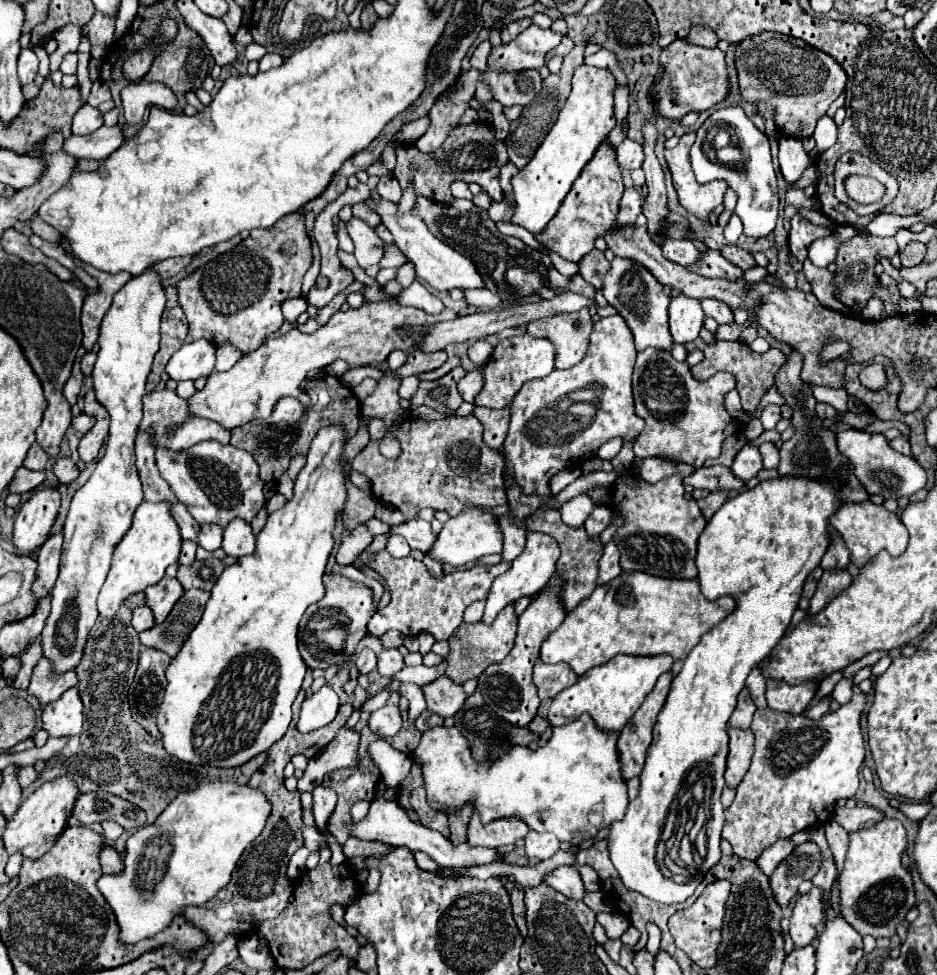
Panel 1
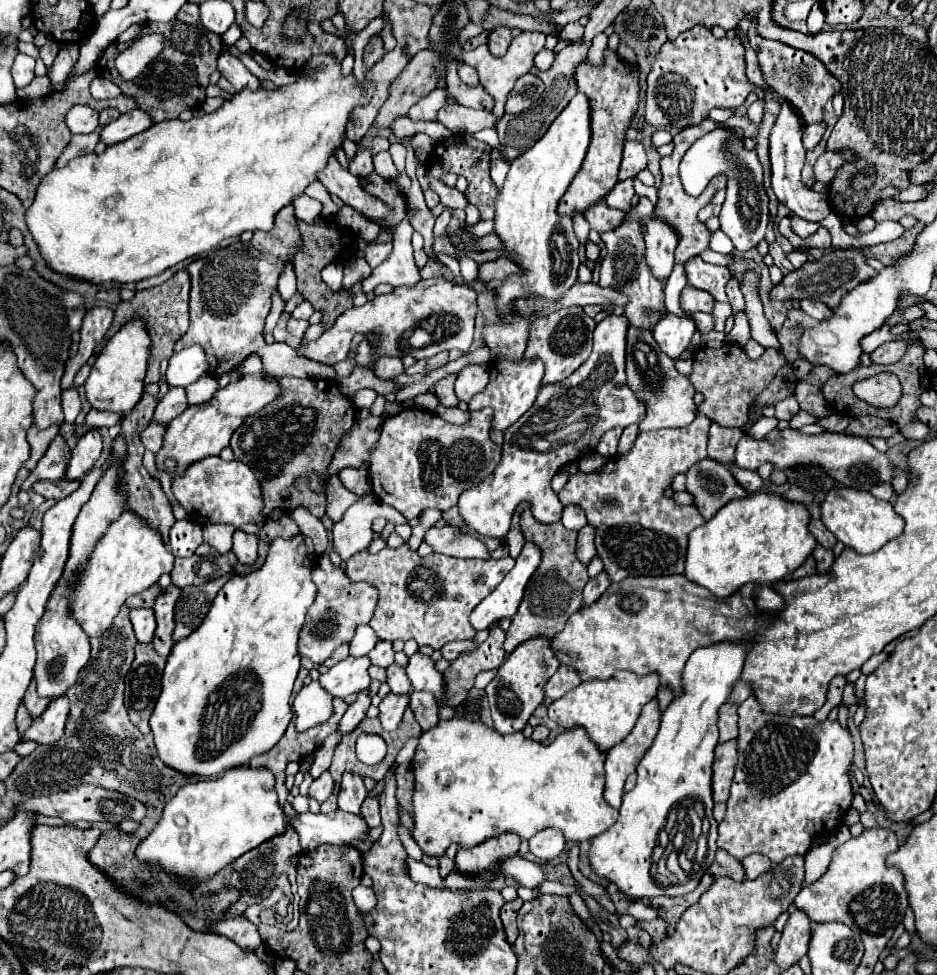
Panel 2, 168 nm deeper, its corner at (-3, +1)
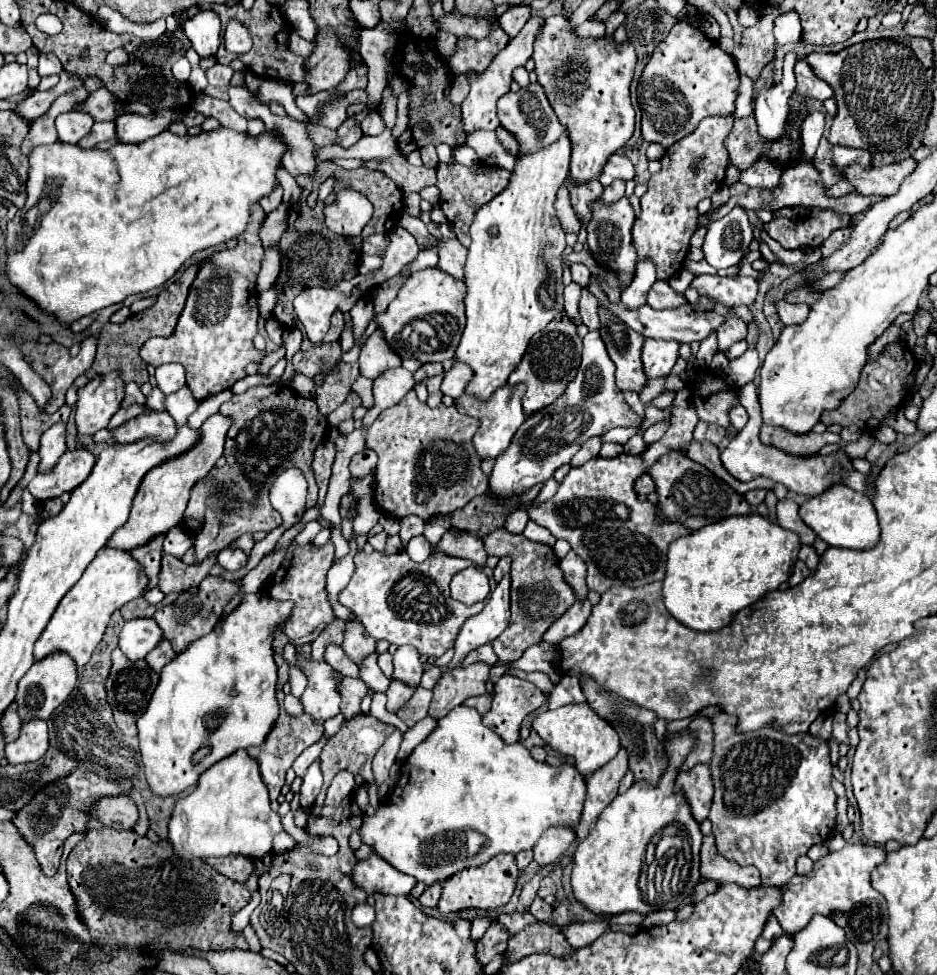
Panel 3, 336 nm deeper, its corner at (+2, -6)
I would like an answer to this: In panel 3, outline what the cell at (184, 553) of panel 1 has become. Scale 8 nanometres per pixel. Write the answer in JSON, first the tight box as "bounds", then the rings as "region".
{"bounds":[164,526,194,558],"region":[[[176,526],[164,538],[164,552],[180,558],[188,548],[192,548],[192,544],[194,544],[194,536],[190,536],[184,526]]]}

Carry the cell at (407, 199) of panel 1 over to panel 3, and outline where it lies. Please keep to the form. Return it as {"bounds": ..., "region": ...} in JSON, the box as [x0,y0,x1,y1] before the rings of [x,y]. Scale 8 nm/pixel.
{"bounds":[498,82,564,156],"region":[[[536,82],[526,88],[520,88],[518,92],[504,94],[498,100],[498,118],[500,126],[506,128],[516,138],[516,142],[520,142],[520,156],[542,150],[544,146],[550,146],[564,134],[564,128],[558,122],[552,106],[548,104],[542,86],[538,86]]]}

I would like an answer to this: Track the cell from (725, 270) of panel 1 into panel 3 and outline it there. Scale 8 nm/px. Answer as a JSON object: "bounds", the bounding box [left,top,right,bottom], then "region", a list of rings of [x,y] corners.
{"bounds":[718,314,746,352],"region":[[[734,314],[726,320],[726,324],[722,324],[718,328],[718,350],[720,352],[728,352],[728,348],[738,342],[738,340],[744,340],[746,338],[746,324],[736,318]]]}

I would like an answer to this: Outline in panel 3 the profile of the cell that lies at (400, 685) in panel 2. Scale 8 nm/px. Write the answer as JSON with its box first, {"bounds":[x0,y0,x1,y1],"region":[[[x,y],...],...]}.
{"bounds":[358,654,391,692],"region":[[[370,654],[368,658],[364,658],[358,664],[360,671],[360,678],[368,685],[368,687],[375,692],[386,692],[391,681],[384,678],[384,674],[377,664],[378,654]]]}

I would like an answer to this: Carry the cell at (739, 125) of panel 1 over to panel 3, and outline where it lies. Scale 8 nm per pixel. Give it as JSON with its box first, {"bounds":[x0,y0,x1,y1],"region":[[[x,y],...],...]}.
{"bounds":[702,206,752,268],"region":[[[736,206],[732,208],[724,218],[720,220],[714,220],[708,228],[708,236],[704,240],[704,246],[702,246],[702,252],[704,252],[704,260],[714,266],[714,268],[730,268],[734,266],[736,262],[740,262],[740,258],[744,256],[744,250],[750,246],[752,242],[752,226],[748,222],[748,214],[744,208]]]}

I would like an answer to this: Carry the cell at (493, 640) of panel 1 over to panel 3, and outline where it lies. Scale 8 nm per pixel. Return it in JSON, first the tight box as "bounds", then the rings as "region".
{"bounds":[428,662,490,720],"region":[[[476,662],[472,666],[452,670],[450,674],[452,678],[446,678],[446,674],[442,674],[442,678],[434,686],[434,696],[430,702],[428,716],[438,720],[446,716],[452,708],[460,706],[466,698],[484,694],[488,672],[490,668],[486,664]]]}

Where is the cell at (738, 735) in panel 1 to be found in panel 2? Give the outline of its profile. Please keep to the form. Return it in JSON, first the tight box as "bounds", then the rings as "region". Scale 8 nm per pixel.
{"bounds":[713,739,737,803],"region":[[[737,739],[717,747],[717,755],[713,763],[713,799],[715,803],[729,799],[729,787],[733,783],[735,765],[737,765]]]}

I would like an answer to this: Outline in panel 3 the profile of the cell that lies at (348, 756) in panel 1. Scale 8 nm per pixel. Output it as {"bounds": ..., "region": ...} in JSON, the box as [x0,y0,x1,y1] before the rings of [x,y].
{"bounds":[338,676,368,720],"region":[[[340,676],[338,682],[340,682],[340,696],[342,696],[340,710],[344,718],[350,720],[360,712],[360,700],[368,692],[368,686],[364,686],[360,678],[346,678],[346,676]]]}

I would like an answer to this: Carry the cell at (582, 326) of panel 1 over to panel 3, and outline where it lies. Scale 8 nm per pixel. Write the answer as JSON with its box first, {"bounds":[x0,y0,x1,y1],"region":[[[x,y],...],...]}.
{"bounds":[508,312,582,416],"region":[[[566,312],[556,314],[556,318],[552,318],[552,322],[540,334],[532,336],[532,342],[528,344],[528,350],[526,350],[522,362],[508,378],[510,386],[514,386],[514,384],[526,386],[526,392],[522,398],[524,414],[532,416],[532,414],[536,414],[536,410],[550,406],[560,394],[564,394],[568,382],[572,382],[572,378],[578,372],[580,356],[582,356],[582,340],[578,338],[576,326],[566,316]]]}

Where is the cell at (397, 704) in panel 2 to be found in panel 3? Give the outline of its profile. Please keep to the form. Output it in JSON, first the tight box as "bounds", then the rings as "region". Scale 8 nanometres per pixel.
{"bounds":[386,680,416,712],"region":[[[392,680],[392,684],[388,686],[388,692],[386,692],[388,694],[388,704],[386,704],[388,712],[396,712],[404,702],[408,702],[412,698],[414,690],[416,688],[412,688],[412,686],[404,686],[404,682]]]}

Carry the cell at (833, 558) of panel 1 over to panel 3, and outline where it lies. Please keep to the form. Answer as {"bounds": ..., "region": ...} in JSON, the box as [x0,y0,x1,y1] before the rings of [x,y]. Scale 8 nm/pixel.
{"bounds":[776,500,816,544],"region":[[[780,500],[776,504],[776,514],[778,514],[778,524],[786,530],[792,530],[798,534],[802,544],[812,544],[816,540],[816,534],[800,520],[798,516],[798,504],[794,500]]]}

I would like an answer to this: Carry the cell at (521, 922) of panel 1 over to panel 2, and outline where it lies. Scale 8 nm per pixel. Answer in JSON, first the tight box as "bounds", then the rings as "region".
{"bounds":[501,897,523,943],"region":[[[517,897],[509,903],[505,903],[503,909],[501,909],[501,919],[503,919],[505,931],[507,931],[509,943],[515,943],[515,939],[517,939],[517,911],[521,909],[521,905],[523,905],[523,899]]]}

